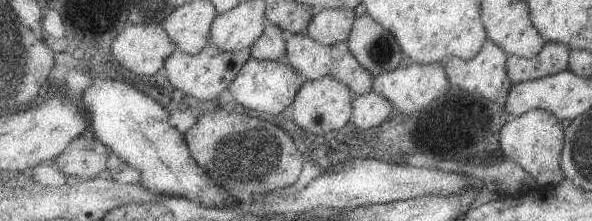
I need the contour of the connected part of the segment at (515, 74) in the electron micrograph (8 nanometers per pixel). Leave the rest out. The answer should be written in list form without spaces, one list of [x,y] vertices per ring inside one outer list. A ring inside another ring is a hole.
[[[547,41],[532,57],[507,55],[506,73],[511,84],[535,80],[567,71],[569,47],[560,42]]]

